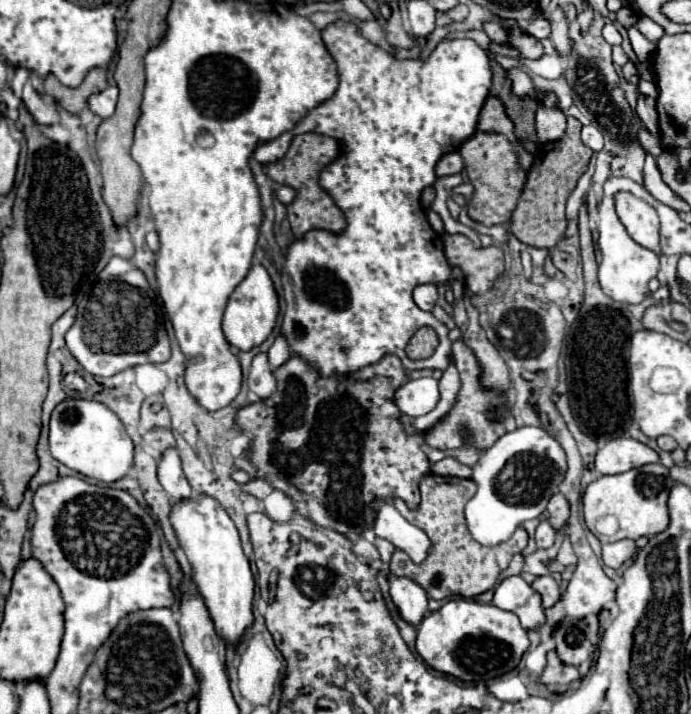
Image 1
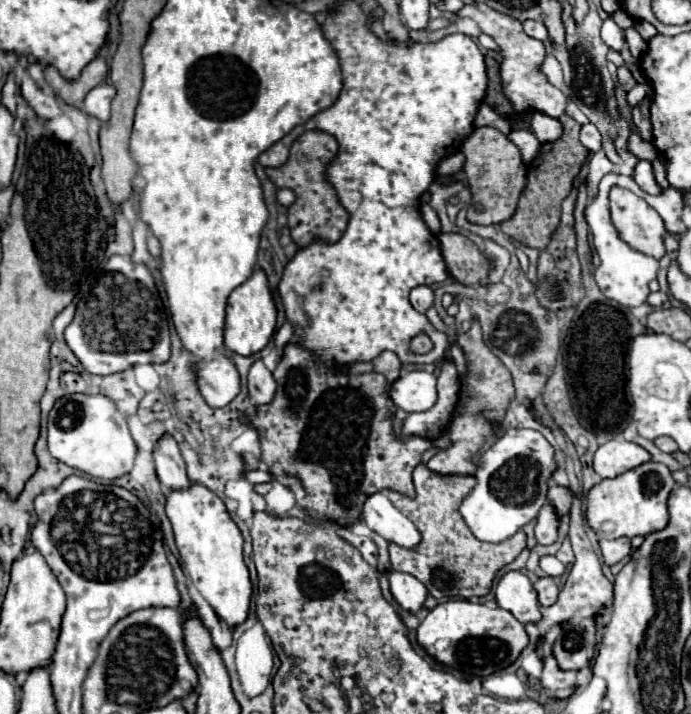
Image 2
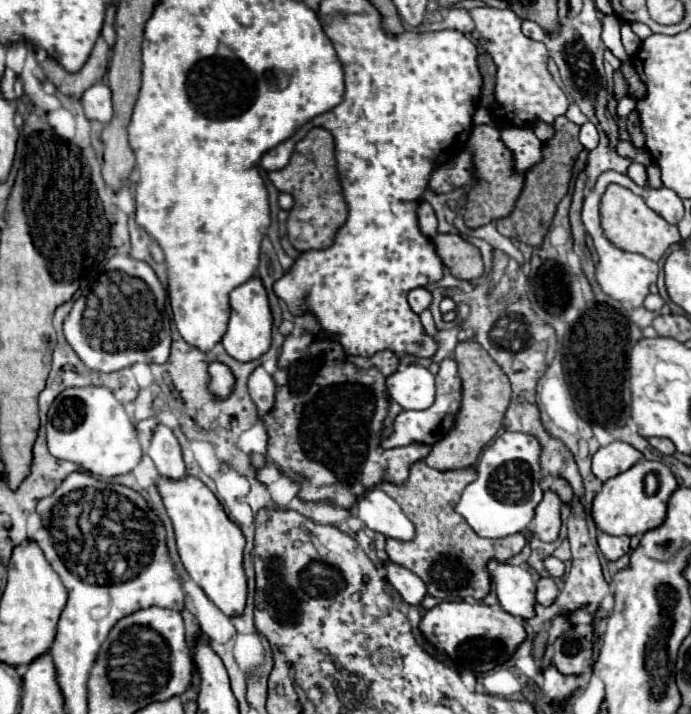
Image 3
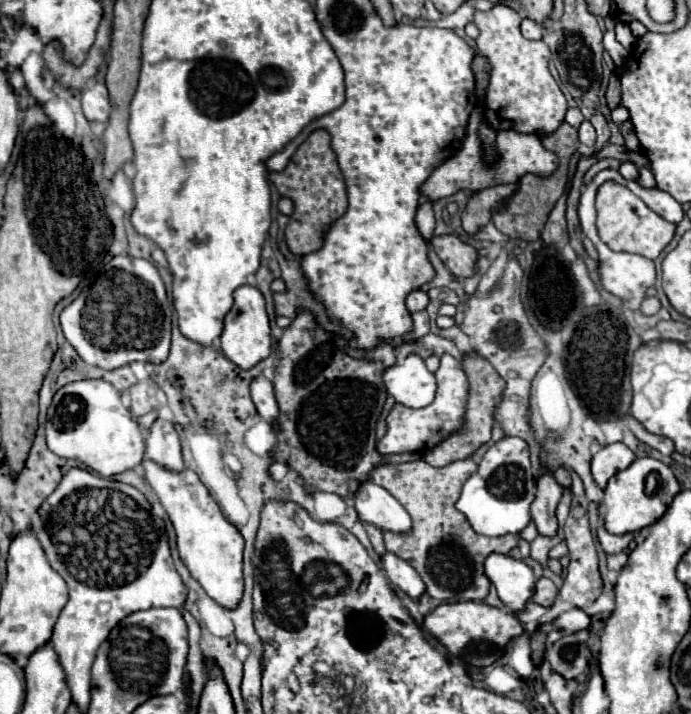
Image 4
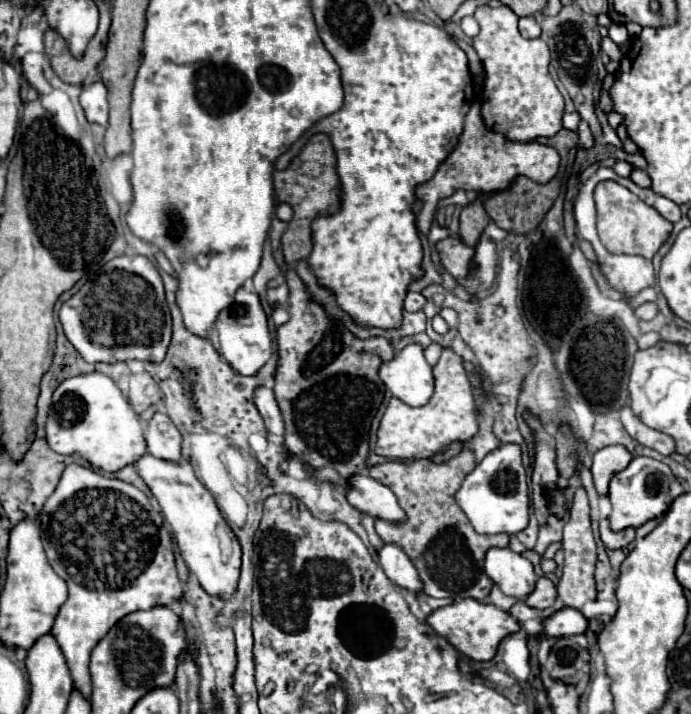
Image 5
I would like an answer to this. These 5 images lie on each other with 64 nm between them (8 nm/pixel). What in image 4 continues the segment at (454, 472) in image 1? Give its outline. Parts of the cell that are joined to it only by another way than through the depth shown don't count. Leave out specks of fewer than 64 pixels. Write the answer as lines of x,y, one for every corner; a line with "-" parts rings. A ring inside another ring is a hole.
476,352
464,354
460,358
460,364
462,364
462,370
468,378
468,406
466,406
466,414
464,414
464,426
458,432
454,432
452,436
448,436
446,440
442,440
436,448
432,448
424,454
424,460
430,466
448,466
456,460
472,458
476,454
476,450
492,438
494,412
496,412
496,406
502,402
506,382
504,382
504,378
500,378
500,374
496,374
492,364

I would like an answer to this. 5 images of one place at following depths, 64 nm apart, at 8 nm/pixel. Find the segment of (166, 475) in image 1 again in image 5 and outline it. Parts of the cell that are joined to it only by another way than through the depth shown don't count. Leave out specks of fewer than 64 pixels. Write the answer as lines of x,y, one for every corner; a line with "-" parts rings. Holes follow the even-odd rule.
156,412
154,418
146,426
146,444
148,444
148,454
168,460
168,462
180,462
180,432
172,424
172,420
166,414

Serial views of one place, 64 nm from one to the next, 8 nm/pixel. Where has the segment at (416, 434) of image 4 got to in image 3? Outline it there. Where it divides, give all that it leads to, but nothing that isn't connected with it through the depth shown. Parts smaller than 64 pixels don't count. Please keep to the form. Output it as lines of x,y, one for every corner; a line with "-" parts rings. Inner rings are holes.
446,358
446,360
440,362
440,372
436,374
436,402
430,408
420,410
420,412
406,410
406,412
398,414
396,424
394,424
394,434
388,436
382,442
382,446
384,448
394,448
394,446
408,446
412,442
422,442
422,444
434,446
454,426
456,412
460,408
460,392
462,392
462,380
458,376
458,366
456,366
454,360

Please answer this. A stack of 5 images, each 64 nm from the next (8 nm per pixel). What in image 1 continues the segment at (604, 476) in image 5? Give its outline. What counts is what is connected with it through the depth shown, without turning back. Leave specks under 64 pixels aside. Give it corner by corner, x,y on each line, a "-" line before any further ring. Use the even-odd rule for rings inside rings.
630,436
606,442
596,454
596,470
600,474
620,474
654,462
660,462
658,454

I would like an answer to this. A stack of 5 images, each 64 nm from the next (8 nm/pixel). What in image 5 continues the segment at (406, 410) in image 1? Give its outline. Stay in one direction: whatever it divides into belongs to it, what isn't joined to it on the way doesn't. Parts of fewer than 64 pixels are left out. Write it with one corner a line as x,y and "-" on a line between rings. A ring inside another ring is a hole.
418,344
406,346
398,356
394,356
394,360
390,362
382,362
380,366
380,378
386,384
386,388
400,398
404,404
408,406
424,406
432,394
434,394
434,376
432,376
432,368
426,364
424,360
424,350

